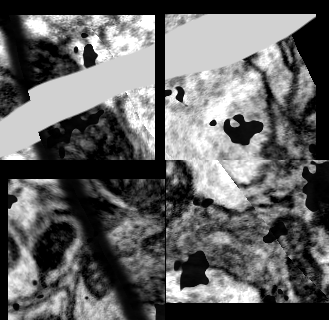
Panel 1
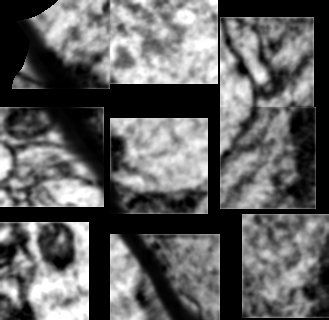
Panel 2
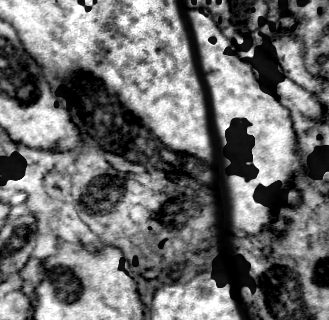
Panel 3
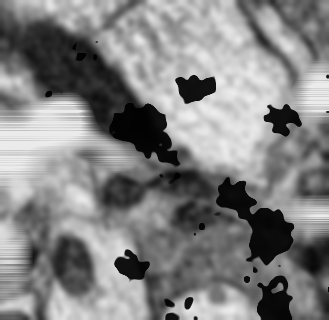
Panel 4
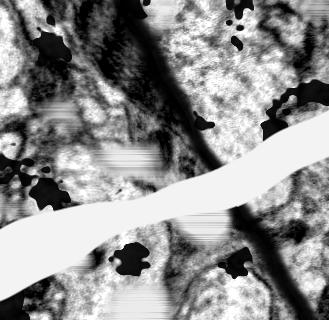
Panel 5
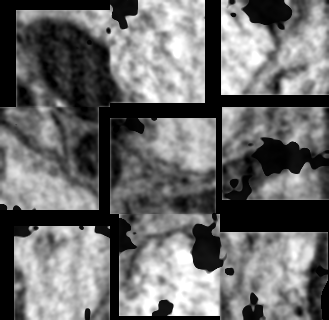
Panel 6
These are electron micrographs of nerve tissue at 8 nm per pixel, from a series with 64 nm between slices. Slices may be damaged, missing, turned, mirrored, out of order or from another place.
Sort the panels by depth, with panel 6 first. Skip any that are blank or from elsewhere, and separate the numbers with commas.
6, 5, 2, 4, 1, 3

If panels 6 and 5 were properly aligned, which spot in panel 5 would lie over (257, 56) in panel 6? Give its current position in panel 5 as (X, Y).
(270, 93)

